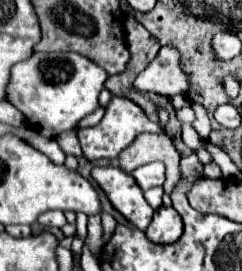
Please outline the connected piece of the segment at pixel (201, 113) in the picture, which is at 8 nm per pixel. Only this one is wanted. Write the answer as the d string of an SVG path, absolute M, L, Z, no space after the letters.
M193 103L191 106L193 111L195 111L195 123L192 123L192 125L203 139L207 139L211 132L211 122L208 112L201 104Z

